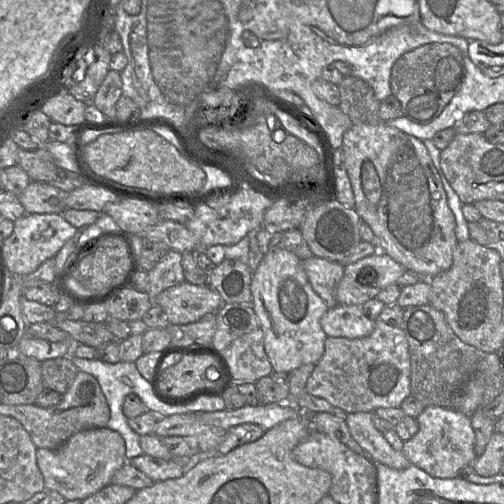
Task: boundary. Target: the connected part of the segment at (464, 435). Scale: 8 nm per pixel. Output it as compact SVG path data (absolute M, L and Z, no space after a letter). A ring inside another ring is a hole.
M428 406L416 419L419 431L404 442L403 448L412 465L432 477L452 479L459 477L460 470L477 459L471 416L450 407Z

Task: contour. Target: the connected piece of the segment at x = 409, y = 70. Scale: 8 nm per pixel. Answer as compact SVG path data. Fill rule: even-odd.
M429 43L403 54L393 64L391 93L400 102L403 116L417 124L429 124L438 118L461 89L466 66L461 51L449 43Z

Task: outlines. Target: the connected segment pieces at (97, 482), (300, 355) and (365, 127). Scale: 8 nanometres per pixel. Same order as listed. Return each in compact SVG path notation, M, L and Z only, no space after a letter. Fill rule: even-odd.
M108 427L81 430L68 438L56 449L37 448L36 462L44 478L47 491L56 491L66 500L84 500L109 485L112 477L126 463L125 441L122 436Z
M282 246L275 247L252 273L251 293L273 372L289 374L303 365L316 364L323 356L327 338L320 319L329 308L313 290L302 260Z
M385 122L353 124L343 135L341 149L354 193L355 210L377 237L379 252L390 256L405 270L423 274L428 279L447 271L458 243L455 216L448 206L441 178L423 141Z

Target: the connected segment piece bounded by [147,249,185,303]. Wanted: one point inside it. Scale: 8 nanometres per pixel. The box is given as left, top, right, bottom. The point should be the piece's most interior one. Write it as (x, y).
(168, 272)

